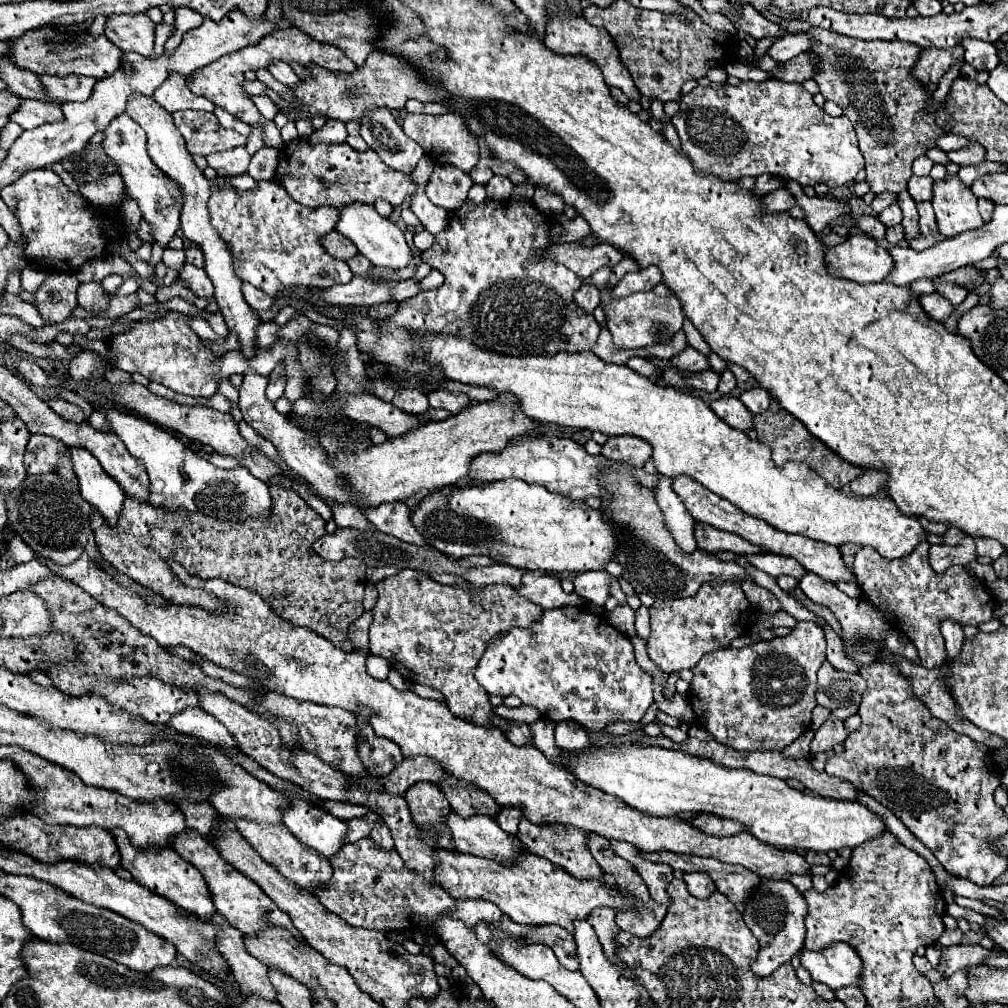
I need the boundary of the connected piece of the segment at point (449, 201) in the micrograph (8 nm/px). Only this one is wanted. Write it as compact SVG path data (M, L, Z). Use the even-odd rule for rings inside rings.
M436 165L426 187L426 195L432 203L444 207L446 211L454 211L466 201L466 193L472 183L470 173L454 165Z

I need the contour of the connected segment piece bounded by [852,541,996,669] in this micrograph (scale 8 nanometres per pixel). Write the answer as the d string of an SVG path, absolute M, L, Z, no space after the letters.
M922 541L910 555L900 559L884 559L874 547L862 547L854 555L854 575L866 599L882 609L892 627L906 633L914 643L922 667L934 669L946 663L944 639L940 633L940 623L950 619L960 625L980 625L994 617L992 597L980 589L982 583L974 581L964 567L950 567L944 573L936 573L928 563L928 541Z

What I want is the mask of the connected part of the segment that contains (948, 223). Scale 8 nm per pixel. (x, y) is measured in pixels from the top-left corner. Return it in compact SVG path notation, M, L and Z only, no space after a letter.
M948 175L944 181L934 181L932 207L938 219L938 229L946 239L964 231L974 231L984 223L974 193L956 175Z

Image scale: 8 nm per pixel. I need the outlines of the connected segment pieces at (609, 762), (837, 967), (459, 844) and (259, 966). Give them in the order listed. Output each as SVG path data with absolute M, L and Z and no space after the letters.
M636 743L626 745L604 745L600 751L586 755L586 751L578 753L578 759L570 761L570 771L584 783L602 789L608 795L614 795L628 803L630 807L656 815L656 817L670 817L682 811L700 811L712 813L726 819L736 819L748 827L748 831L762 843L790 847L790 849L812 849L812 851L840 851L842 847L858 847L868 843L882 833L888 831L884 819L864 807L858 801L842 801L842 799L822 799L818 795L810 795L790 787L784 779L772 775L758 775L746 769L728 769L710 763L710 759L698 759L680 751L668 751L660 747L640 747Z
M836 943L820 953L802 949L802 965L810 971L814 981L828 985L832 991L848 985L858 987L858 975L862 975L862 961L846 943Z
M454 811L448 815L448 827L454 839L454 847L460 853L470 853L470 855L478 855L478 857L486 857L486 859L494 859L498 863L514 863L514 859L518 859L518 855L522 855L522 841L516 835L506 835L506 831L502 831L498 827L498 823L486 815L474 815L474 817L460 817Z
M214 915L210 923L222 925L222 933L218 937L216 947L226 957L230 971L240 985L240 991L244 995L260 995L262 999L276 1001L278 993L274 991L274 985L270 983L268 967L246 951L244 935L238 929L230 927L222 915Z

